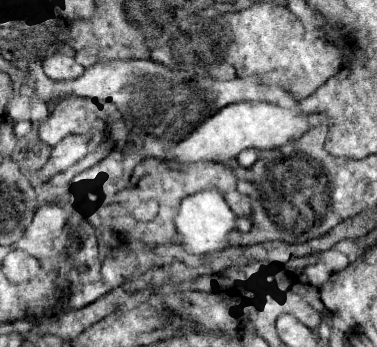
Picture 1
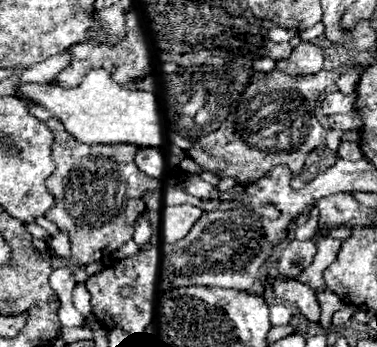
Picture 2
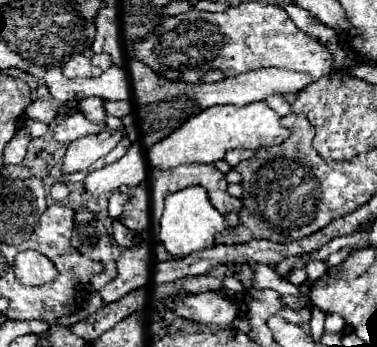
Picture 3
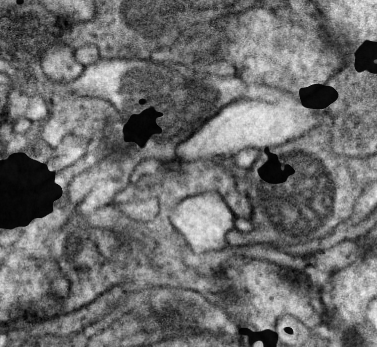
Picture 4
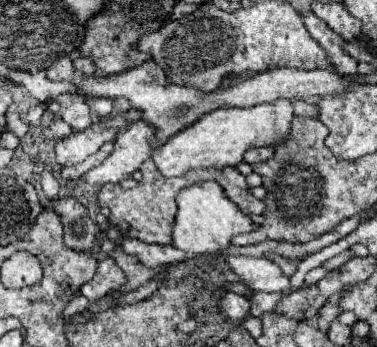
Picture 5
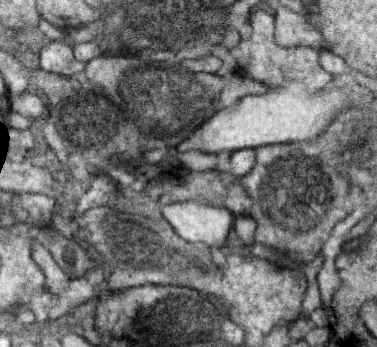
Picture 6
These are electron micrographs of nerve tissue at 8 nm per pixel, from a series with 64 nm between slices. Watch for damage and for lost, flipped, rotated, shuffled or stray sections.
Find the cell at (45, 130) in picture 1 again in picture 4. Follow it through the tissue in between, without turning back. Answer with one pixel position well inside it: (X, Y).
(86, 117)

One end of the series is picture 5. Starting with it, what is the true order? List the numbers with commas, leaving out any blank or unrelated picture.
5, 3, 1, 4, 6, 2

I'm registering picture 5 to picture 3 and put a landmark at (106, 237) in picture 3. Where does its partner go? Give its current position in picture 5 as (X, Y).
(94, 237)

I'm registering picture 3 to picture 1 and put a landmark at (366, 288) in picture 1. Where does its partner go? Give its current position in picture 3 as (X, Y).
(358, 288)

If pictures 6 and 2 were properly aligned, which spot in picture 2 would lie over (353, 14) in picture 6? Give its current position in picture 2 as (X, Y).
(35, 13)

